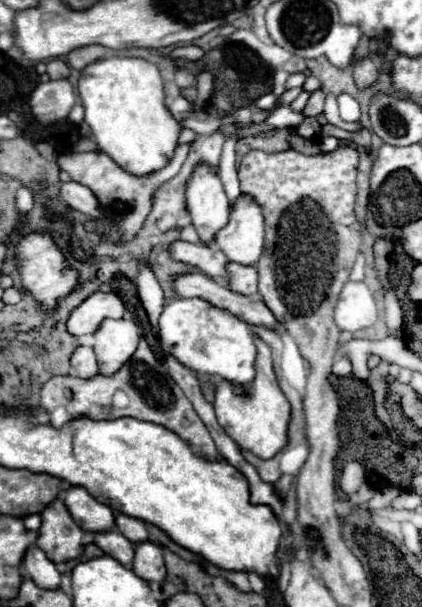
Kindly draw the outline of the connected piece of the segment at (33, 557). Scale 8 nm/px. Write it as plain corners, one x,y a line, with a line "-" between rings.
31,546
27,550
27,556
23,560
23,570
43,590
55,590
61,586
59,570
51,560
47,560
43,550
37,546

